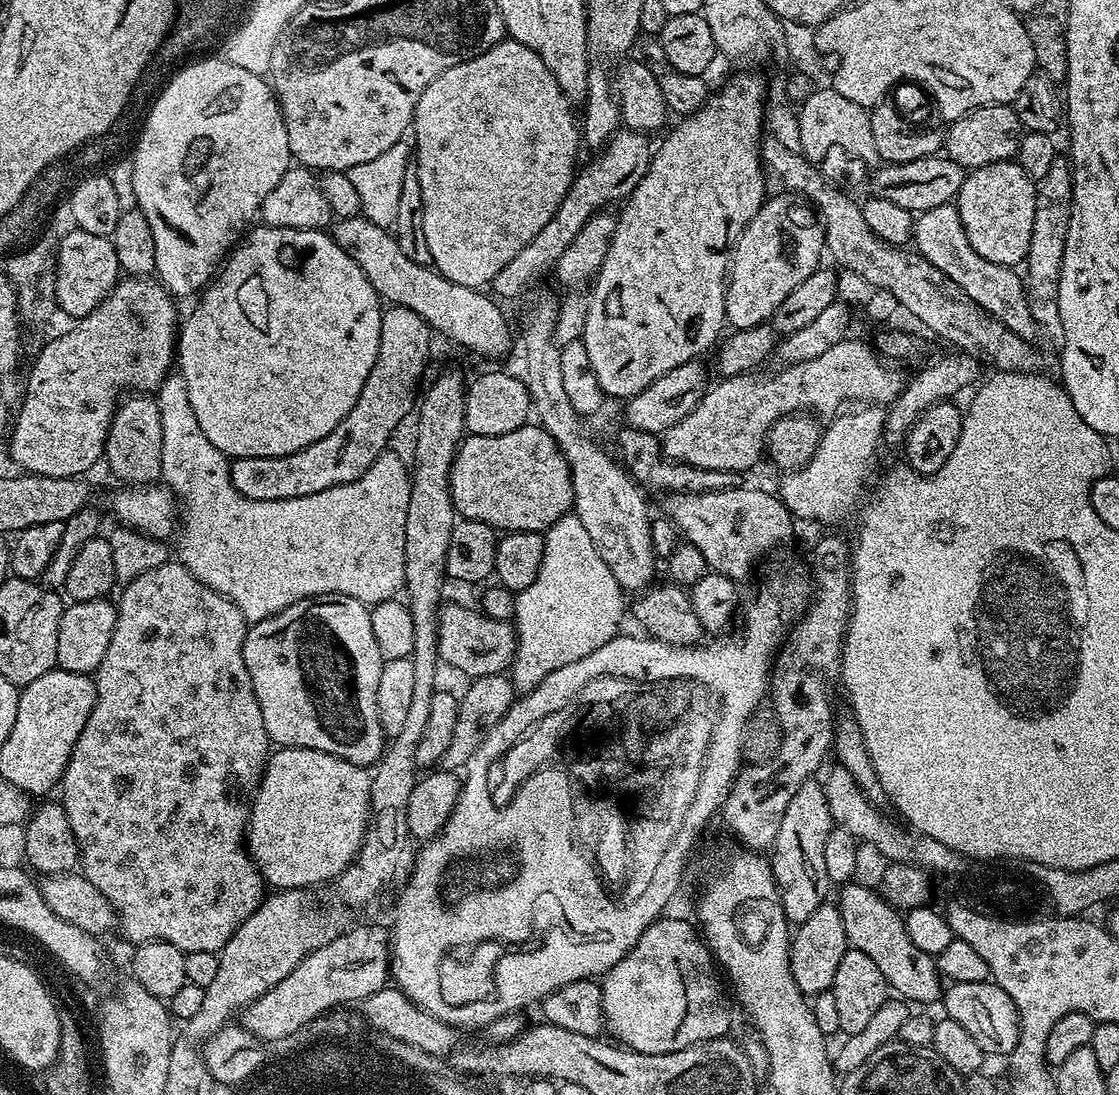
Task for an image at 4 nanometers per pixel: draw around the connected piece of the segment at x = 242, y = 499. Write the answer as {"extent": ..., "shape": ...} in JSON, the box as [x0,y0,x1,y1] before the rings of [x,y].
{"extent":[154,374,406,621],"shape":[[[169,374],[156,389],[154,399],[158,406],[158,414],[162,418],[162,470],[160,471],[160,480],[163,487],[170,489],[178,501],[178,535],[175,540],[177,539],[176,552],[180,555],[177,556],[179,563],[184,564],[186,570],[190,570],[190,574],[194,574],[194,578],[198,582],[210,586],[210,590],[214,590],[225,596],[230,602],[234,602],[234,606],[238,606],[238,610],[242,610],[245,621],[265,620],[282,610],[286,610],[286,606],[290,606],[299,600],[306,600],[310,596],[342,594],[350,598],[358,598],[363,604],[371,606],[401,595],[404,587],[406,468],[403,468],[398,461],[392,460],[387,464],[387,459],[375,460],[370,466],[370,470],[366,470],[366,474],[362,474],[362,478],[358,478],[348,485],[330,486],[330,490],[318,490],[318,494],[306,494],[302,498],[282,498],[281,500],[251,500],[242,494],[238,494],[238,490],[234,490],[228,469],[229,457],[225,456],[222,450],[215,448],[210,442],[210,438],[206,438],[206,434],[202,434],[202,426],[198,426],[198,418],[194,418],[194,410],[190,406],[190,394],[186,394],[184,379],[178,374]]]}

